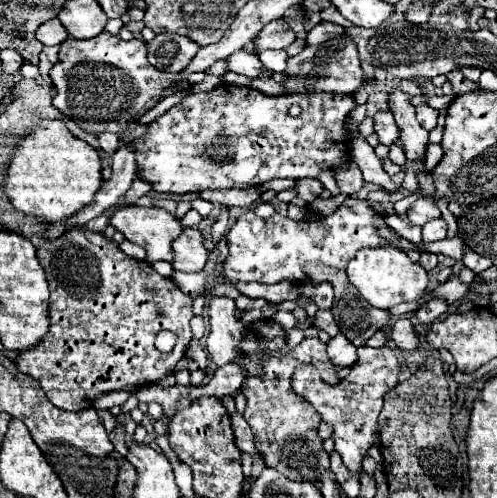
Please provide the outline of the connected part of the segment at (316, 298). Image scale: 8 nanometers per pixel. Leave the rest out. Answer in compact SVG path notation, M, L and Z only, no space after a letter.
M310 277L298 283L298 291L313 300L321 310L331 309L334 303L334 290L330 282L321 282L314 286Z

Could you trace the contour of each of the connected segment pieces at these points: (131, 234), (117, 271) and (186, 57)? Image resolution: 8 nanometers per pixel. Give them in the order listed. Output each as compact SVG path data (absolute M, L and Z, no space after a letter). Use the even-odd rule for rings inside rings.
M129 204L117 208L109 224L119 230L129 242L143 246L151 264L157 260L171 262L171 242L175 236L179 236L181 222L165 208Z
M71 228L71 230L67 230L63 236L59 236L57 240L45 240L45 238L41 238L41 240L37 242L37 258L39 258L43 270L45 270L47 284L49 284L49 290L51 290L49 306L47 306L51 326L49 326L49 332L41 338L41 342L35 346L35 350L31 348L31 350L19 352L19 354L15 356L15 364L17 364L17 368L19 368L21 372L31 374L35 380L39 380L39 384L43 386L47 398L49 398L57 408L67 410L67 412L77 412L77 410L83 410L83 408L91 406L93 400L95 400L99 394L113 392L113 390L133 390L133 392L135 392L137 388L149 386L149 384L153 384L155 380L171 374L173 368L175 368L175 364L185 356L185 348L187 348L187 344L191 342L191 336L193 336L193 334L191 334L191 328L189 328L189 320L193 318L193 312L191 312L191 302L193 302L193 300L191 300L191 296L179 292L179 288L175 286L175 282L173 282L171 278L159 276L149 262L145 262L145 260L141 262L141 260L129 258L127 254L123 254L123 252L115 246L115 242L113 242L109 236L99 234L99 232L93 232L93 230L89 230L89 228L79 228L79 230ZM161 330L177 332L177 344L175 344L173 352L169 352L169 354L163 354L163 352L159 352L159 350L155 348L155 336L157 336Z
M157 34L147 42L147 58L151 66L163 72L183 72L195 58L199 46L181 34Z

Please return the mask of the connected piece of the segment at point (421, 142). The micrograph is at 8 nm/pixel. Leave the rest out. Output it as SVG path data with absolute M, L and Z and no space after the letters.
M401 90L389 94L389 108L395 114L399 126L401 148L407 156L407 162L417 162L427 156L427 138L429 132L423 130L415 118L415 106L409 104L409 96Z

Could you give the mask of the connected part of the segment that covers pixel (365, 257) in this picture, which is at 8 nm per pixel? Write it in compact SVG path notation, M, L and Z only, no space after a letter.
M377 246L377 248L363 248L355 254L355 258L347 264L349 282L361 292L361 296L375 308L389 310L401 302L413 302L421 298L427 290L429 276L427 272L409 260L405 252L395 246Z

